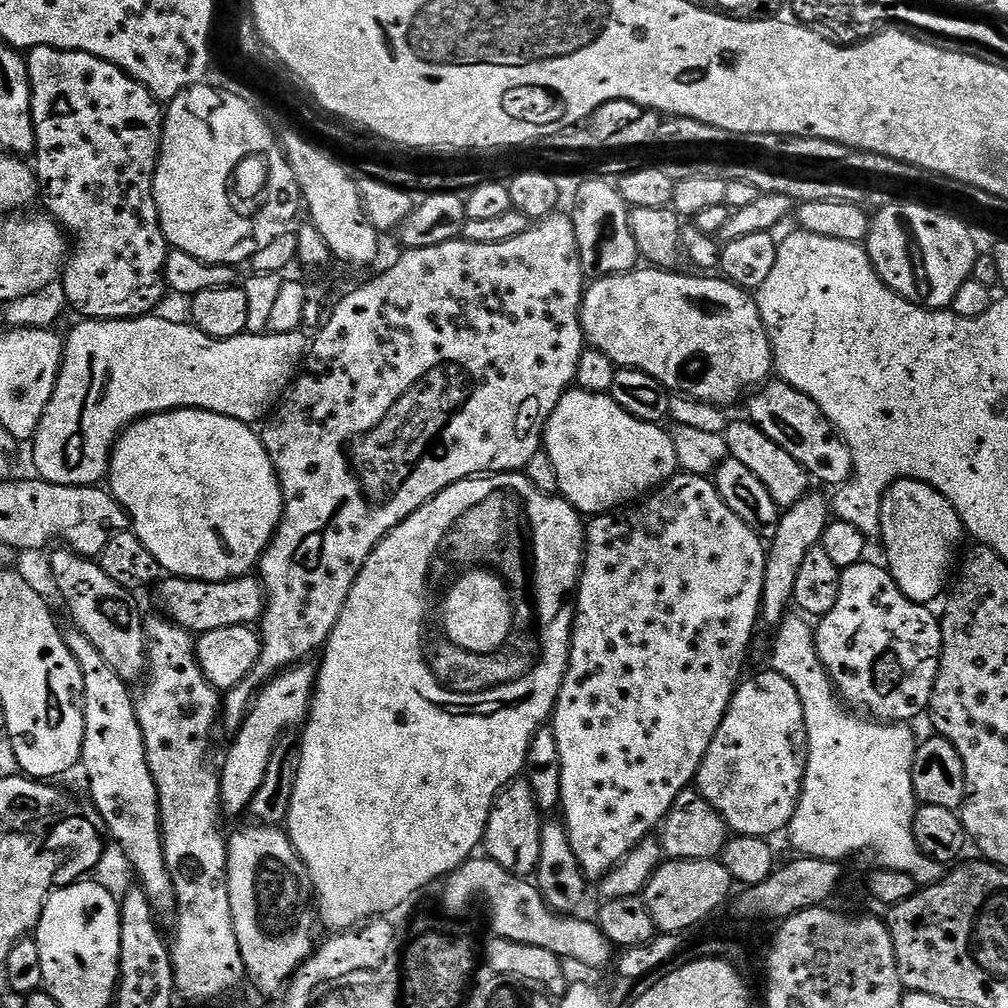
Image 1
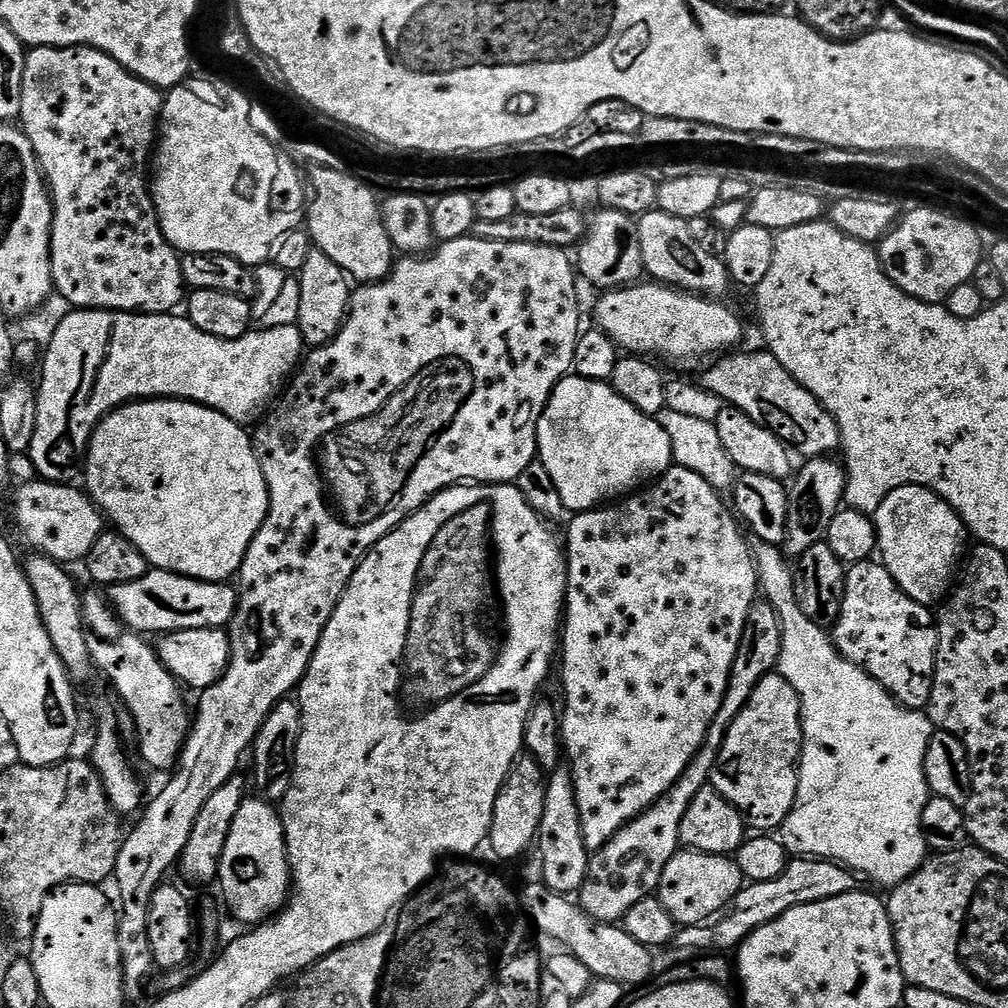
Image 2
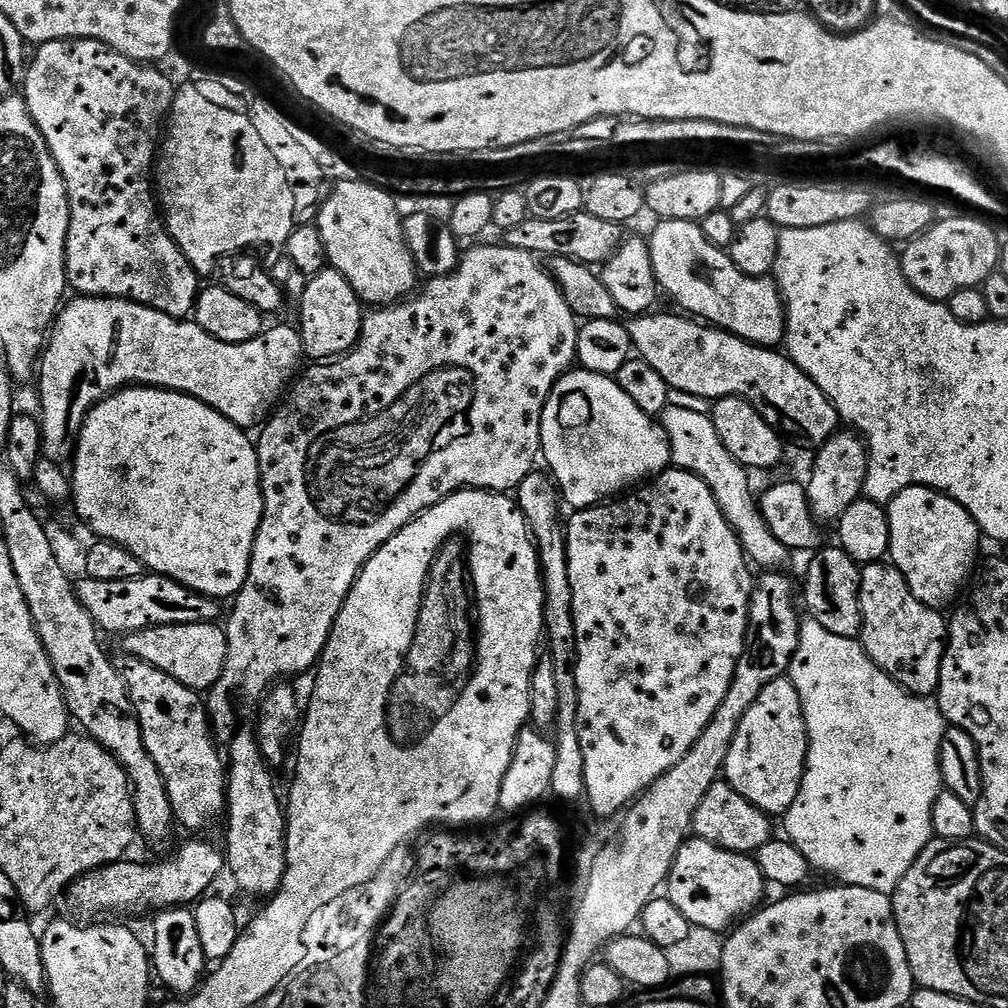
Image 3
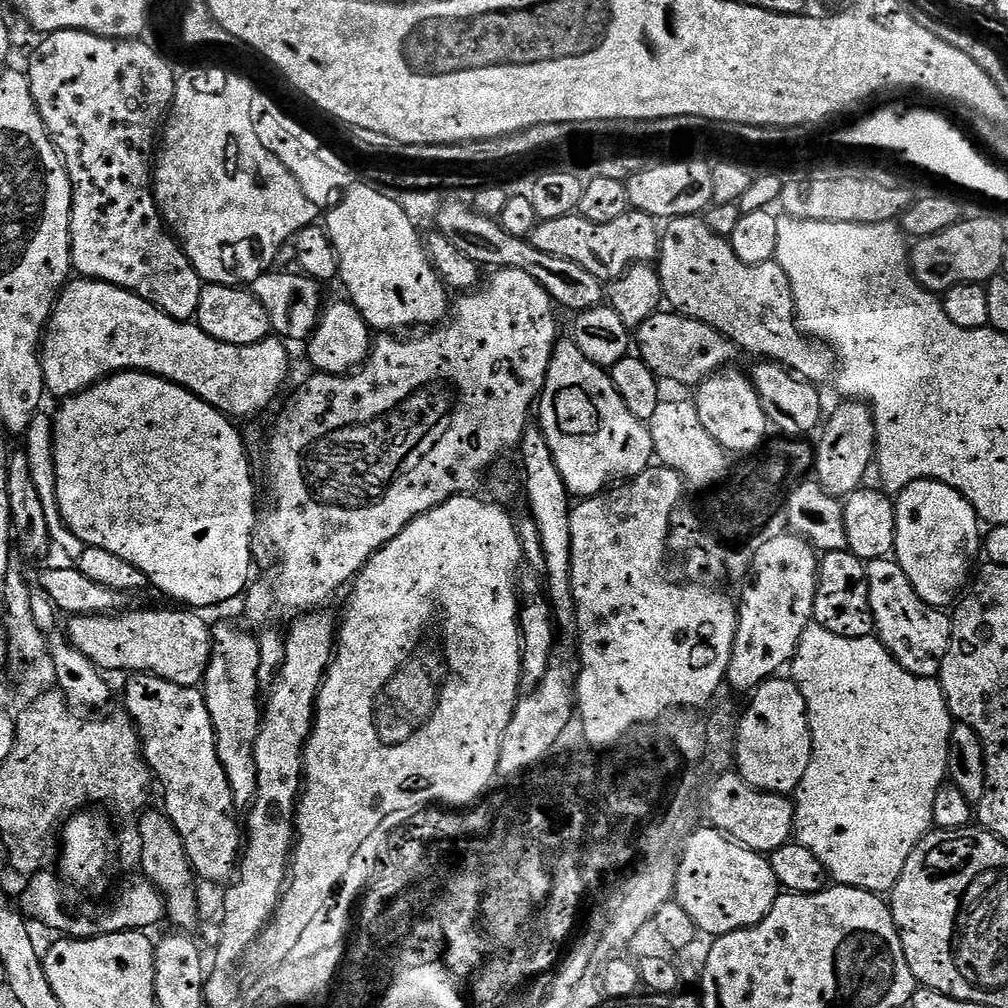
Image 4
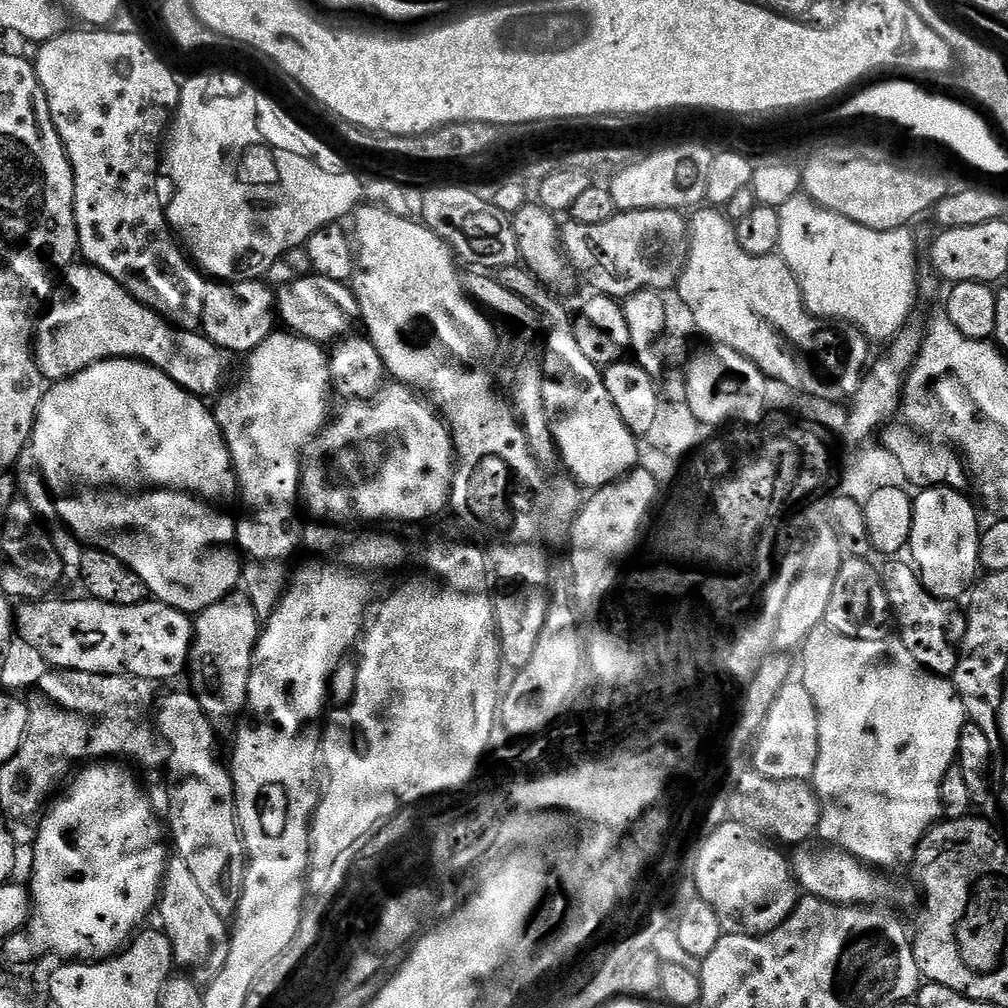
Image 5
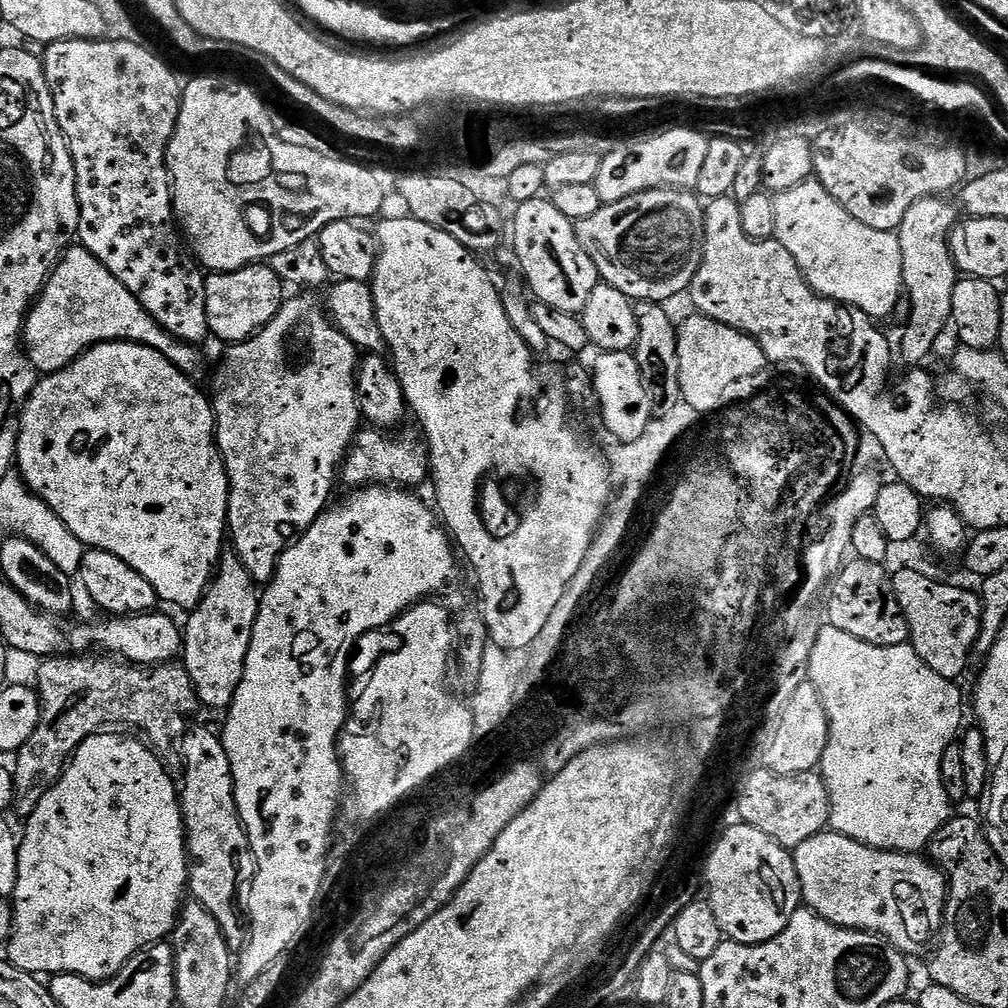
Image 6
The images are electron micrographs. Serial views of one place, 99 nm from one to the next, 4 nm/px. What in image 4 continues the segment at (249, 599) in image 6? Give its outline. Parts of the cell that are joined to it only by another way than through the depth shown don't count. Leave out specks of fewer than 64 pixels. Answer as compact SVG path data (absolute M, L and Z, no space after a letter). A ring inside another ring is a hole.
M220 624L212 628L212 660L204 675L202 691L214 726L218 758L226 770L232 794L241 801L251 801L258 786L256 739L260 733L262 700L256 695L261 695L262 689L258 678L260 641L247 632L247 627L244 628L236 624Z

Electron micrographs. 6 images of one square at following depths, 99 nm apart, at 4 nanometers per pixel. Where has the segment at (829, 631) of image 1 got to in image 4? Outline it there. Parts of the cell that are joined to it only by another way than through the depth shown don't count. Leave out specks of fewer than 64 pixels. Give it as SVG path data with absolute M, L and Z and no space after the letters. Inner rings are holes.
M895 559L867 561L870 582L870 610L875 635L903 668L915 676L939 677L940 667L952 641L952 616L932 608L914 590L906 570Z

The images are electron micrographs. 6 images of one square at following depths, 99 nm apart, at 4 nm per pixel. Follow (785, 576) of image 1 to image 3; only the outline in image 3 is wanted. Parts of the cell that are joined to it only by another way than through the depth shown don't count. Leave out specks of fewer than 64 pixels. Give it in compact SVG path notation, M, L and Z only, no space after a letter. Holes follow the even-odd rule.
M838 430L815 453L816 461L812 464L812 473L806 479L808 505L812 517L818 522L824 520L839 521L840 515L855 500L861 499L864 479L868 473L868 450L859 435L852 430Z

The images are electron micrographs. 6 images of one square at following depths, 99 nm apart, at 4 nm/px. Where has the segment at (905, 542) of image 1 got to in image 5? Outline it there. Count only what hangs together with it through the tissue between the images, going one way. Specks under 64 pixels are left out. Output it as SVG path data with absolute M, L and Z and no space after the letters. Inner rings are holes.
M922 488L915 493L912 501L912 525L907 551L924 588L940 600L959 601L968 589L976 583L980 567L980 534L982 523L976 517L976 508L964 497L963 491L955 488Z

